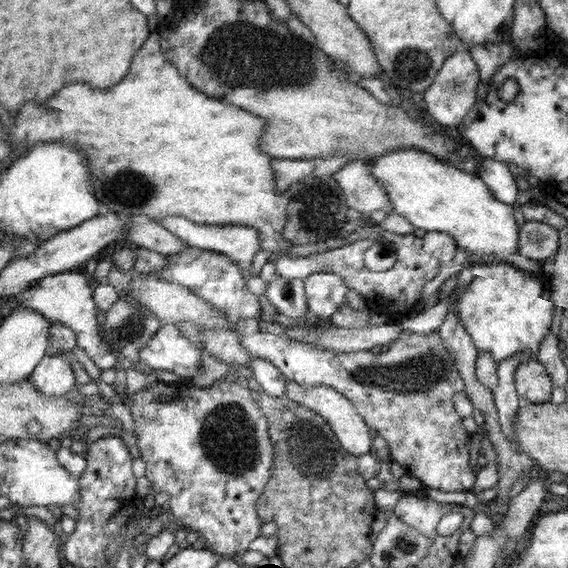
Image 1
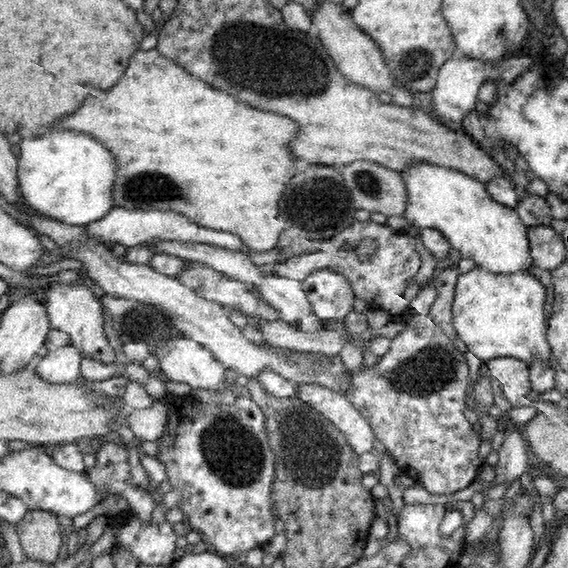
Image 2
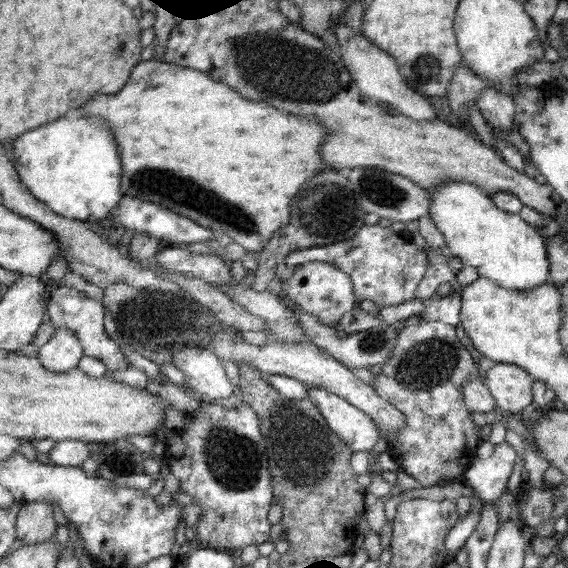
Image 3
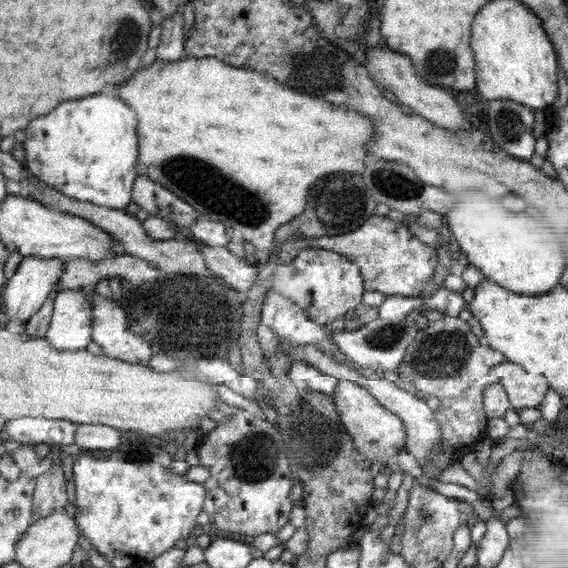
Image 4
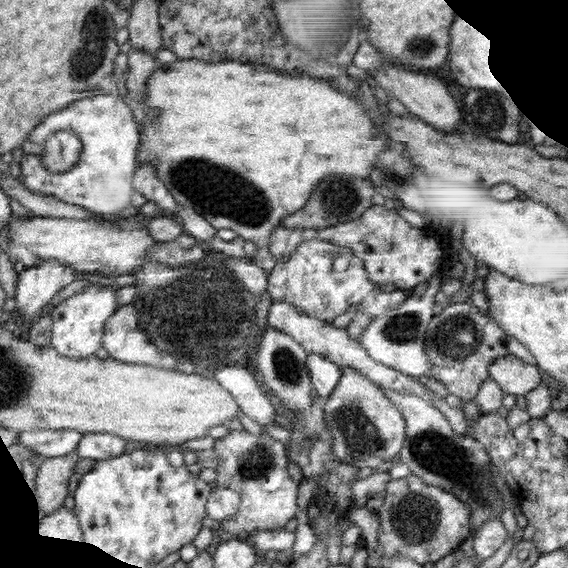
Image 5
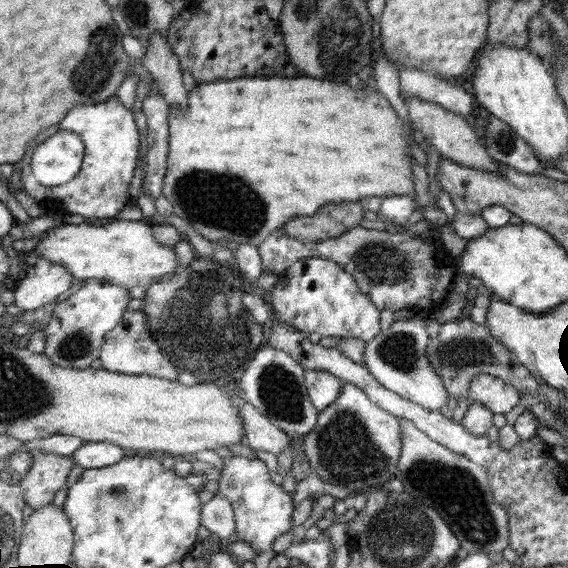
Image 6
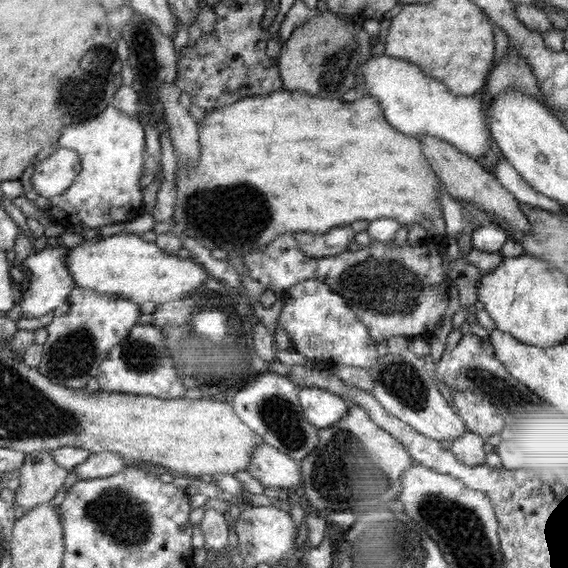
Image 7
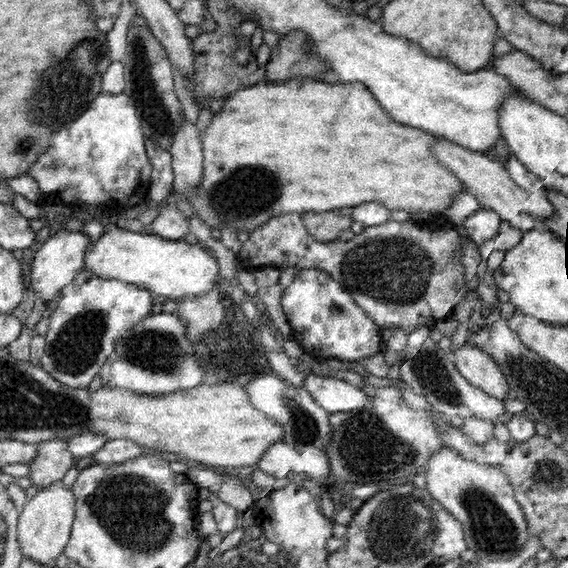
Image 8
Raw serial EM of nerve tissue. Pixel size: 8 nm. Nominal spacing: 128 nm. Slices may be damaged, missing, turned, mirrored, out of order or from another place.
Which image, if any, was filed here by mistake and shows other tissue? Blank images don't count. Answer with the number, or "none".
none

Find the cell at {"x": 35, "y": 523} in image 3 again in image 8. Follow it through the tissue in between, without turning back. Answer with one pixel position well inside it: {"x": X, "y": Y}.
{"x": 53, "y": 459}

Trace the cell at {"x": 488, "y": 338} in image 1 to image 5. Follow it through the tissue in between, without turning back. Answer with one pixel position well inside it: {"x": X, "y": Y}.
{"x": 558, "y": 321}

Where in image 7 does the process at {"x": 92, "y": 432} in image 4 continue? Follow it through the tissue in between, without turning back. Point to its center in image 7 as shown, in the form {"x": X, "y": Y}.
{"x": 99, "y": 465}

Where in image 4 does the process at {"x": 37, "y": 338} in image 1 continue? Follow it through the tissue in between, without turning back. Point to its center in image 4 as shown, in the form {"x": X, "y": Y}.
{"x": 35, "y": 278}

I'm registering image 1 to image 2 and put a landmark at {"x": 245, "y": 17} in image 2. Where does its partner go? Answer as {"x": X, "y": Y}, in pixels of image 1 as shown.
{"x": 245, "y": 18}

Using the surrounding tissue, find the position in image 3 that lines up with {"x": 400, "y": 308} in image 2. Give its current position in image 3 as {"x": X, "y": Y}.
{"x": 393, "y": 304}

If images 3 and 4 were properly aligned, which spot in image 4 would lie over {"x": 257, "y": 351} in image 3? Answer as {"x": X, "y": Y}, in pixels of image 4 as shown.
{"x": 261, "y": 341}

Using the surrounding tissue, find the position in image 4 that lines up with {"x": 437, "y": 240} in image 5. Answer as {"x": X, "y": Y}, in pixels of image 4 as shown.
{"x": 437, "y": 253}

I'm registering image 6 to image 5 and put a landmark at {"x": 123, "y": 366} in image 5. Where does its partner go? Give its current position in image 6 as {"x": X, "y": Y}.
{"x": 114, "y": 375}

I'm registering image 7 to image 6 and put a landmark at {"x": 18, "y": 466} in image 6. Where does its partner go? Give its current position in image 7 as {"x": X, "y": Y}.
{"x": 9, "y": 478}

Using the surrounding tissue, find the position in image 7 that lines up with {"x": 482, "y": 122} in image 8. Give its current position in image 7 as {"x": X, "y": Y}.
{"x": 486, "y": 141}

